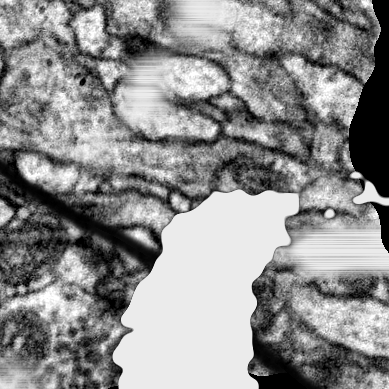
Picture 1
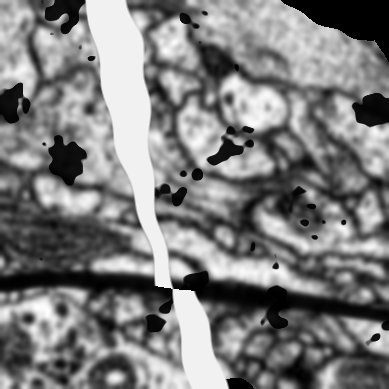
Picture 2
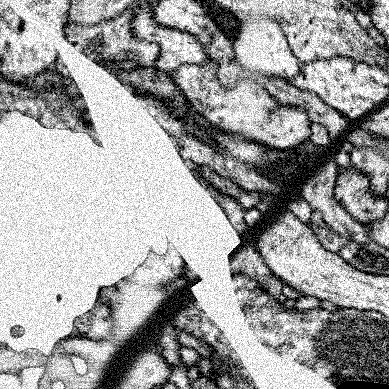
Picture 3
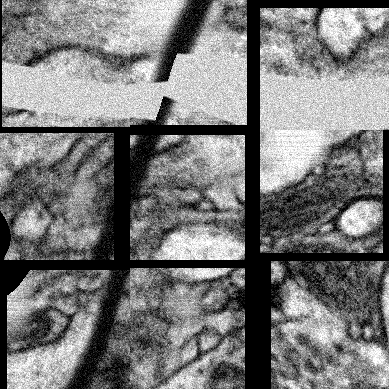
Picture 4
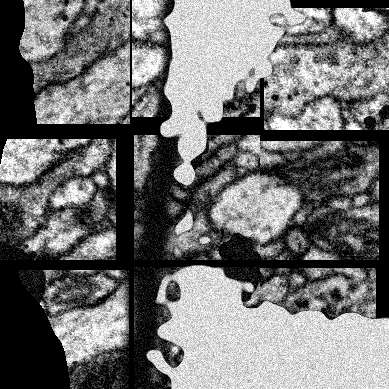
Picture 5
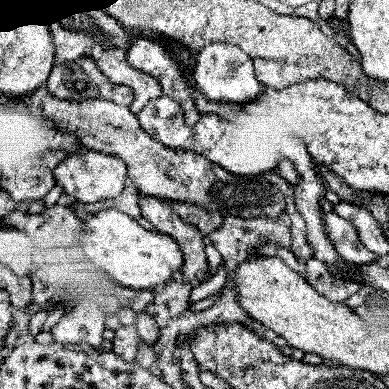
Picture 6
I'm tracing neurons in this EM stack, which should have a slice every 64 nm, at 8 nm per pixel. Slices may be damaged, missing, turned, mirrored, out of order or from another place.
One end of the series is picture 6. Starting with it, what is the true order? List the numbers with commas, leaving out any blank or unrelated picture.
6, 3, 5, 4, 2, 1

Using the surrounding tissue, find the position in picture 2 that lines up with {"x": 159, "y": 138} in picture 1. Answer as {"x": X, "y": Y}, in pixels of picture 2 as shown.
{"x": 211, "y": 170}

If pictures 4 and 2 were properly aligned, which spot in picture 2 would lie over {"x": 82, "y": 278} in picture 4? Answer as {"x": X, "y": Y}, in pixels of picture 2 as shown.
{"x": 339, "y": 275}

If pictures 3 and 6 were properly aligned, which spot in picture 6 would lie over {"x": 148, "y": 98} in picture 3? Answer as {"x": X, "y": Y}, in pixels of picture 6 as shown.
{"x": 115, "y": 139}

